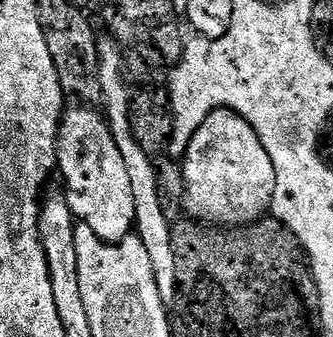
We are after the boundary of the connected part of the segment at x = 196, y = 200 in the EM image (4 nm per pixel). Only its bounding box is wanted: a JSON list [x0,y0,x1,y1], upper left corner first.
[182,111,277,228]

